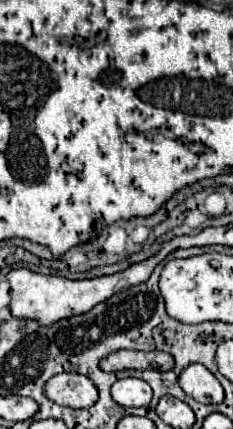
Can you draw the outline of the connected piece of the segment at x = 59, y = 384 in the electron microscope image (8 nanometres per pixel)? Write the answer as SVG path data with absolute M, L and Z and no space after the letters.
M59 373L51 377L45 385L45 395L57 405L71 409L91 407L99 397L95 383L81 373Z

